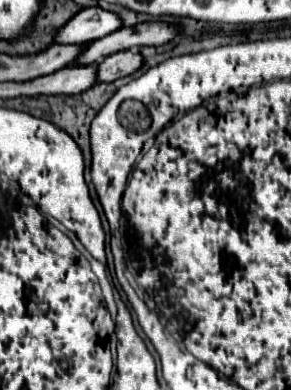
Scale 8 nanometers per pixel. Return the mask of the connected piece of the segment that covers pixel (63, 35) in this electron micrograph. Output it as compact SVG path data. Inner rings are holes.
M84 8L78 16L74 16L62 30L58 32L58 44L88 44L90 40L98 40L104 34L122 28L122 20L108 10L102 8Z

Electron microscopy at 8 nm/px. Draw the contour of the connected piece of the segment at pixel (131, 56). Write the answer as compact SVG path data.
M126 50L126 52L116 52L110 54L100 66L98 66L98 78L100 82L114 82L118 78L130 76L136 70L140 70L144 64L144 56L136 50Z

